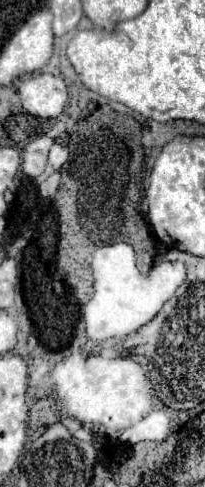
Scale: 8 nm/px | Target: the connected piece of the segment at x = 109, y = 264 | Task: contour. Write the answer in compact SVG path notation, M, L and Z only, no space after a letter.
M112 243L100 247L94 253L92 275L96 291L92 299L82 307L82 321L86 323L86 333L92 341L106 341L128 337L150 323L162 305L170 301L176 289L186 281L186 265L180 261L162 261L158 255L150 271L142 275L136 267L132 247L128 243Z

